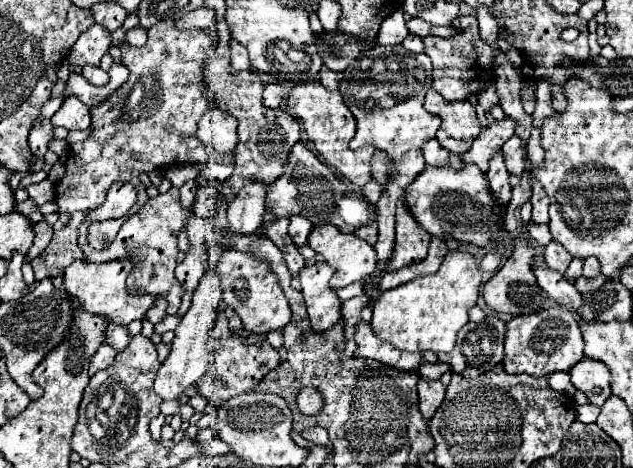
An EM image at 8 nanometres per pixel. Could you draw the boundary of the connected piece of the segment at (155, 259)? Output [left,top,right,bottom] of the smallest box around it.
[78,187,194,315]

